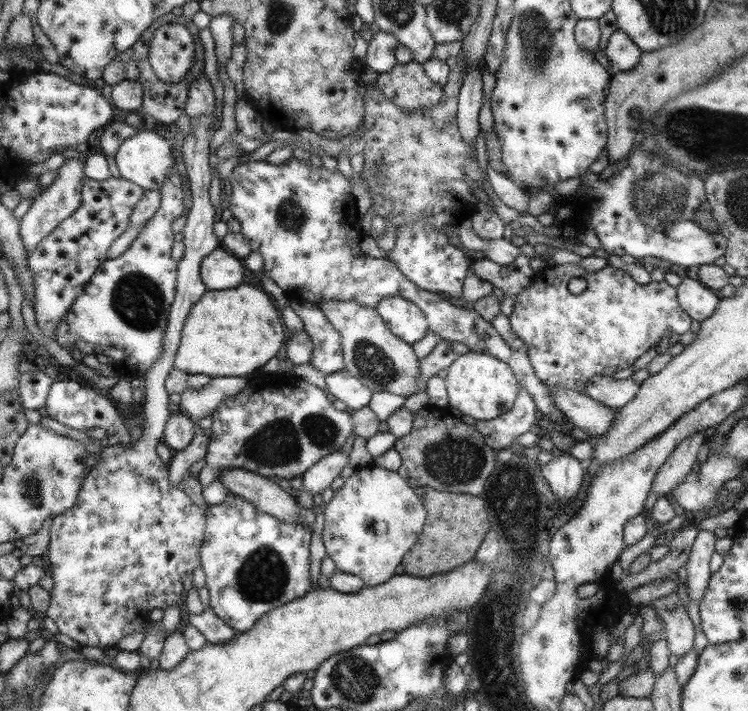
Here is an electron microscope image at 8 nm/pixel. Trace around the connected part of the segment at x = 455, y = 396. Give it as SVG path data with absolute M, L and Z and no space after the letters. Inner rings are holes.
M467 351L456 355L453 363L448 366L445 376L445 389L448 397L448 409L457 409L461 415L474 419L487 420L497 418L511 411L519 390L515 384L515 374L503 361L485 353Z

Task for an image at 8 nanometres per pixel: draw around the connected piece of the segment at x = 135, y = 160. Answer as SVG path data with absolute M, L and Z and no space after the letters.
M140 128L132 137L121 142L113 157L118 174L145 191L158 190L165 179L169 178L169 170L173 168L173 158L167 140L153 131Z

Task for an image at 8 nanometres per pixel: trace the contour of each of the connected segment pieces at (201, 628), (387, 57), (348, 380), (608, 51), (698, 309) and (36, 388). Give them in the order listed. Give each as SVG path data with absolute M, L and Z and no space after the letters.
M204 608L199 614L188 614L188 625L197 629L209 644L225 644L235 632L215 616L211 608Z
M377 32L365 42L366 68L373 70L378 75L389 72L396 66L395 50L399 41L393 35L385 32Z
M344 369L324 377L326 392L348 411L359 411L372 399L372 390L365 388L365 384Z
M616 29L609 36L604 54L614 72L631 70L639 62L642 50L627 37L625 32Z
M684 276L676 287L676 299L680 307L688 313L688 317L699 323L711 317L717 303L720 302L719 298L699 280Z
M39 370L21 374L19 386L17 386L21 406L24 409L36 411L43 407L52 382L45 372L39 372Z

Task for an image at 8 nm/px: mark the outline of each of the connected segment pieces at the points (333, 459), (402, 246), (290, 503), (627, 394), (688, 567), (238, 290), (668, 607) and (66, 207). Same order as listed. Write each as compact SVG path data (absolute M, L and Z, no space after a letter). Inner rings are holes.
M341 450L325 455L323 459L304 472L301 490L305 490L312 495L321 493L329 487L331 480L337 478L339 472L347 466L347 460L348 454Z
M416 220L410 226L401 226L396 229L394 243L393 249L387 253L389 261L392 261L413 284L416 284L417 288L435 294L446 292L453 299L458 298L465 275L469 273L470 259L449 243L447 235L435 232L424 222Z
M222 468L216 480L229 493L249 501L249 504L255 506L259 512L265 512L286 523L302 525L298 515L300 506L271 478L268 479L240 468Z
M609 376L591 377L585 383L583 395L607 408L623 409L625 404L635 399L640 384L633 382L630 378L624 380L614 380Z
M699 530L694 538L687 562L681 571L686 596L699 602L707 590L712 572L709 570L710 556L714 551L715 535Z
M241 283L235 288L205 292L197 302L197 308L189 312L189 320L185 320L185 328L180 330L180 342L174 356L173 369L189 374L201 374L215 379L218 377L246 377L253 370L261 368L269 358L279 354L277 350L283 346L285 328L279 320L277 310L273 308L269 296L253 286Z
M677 590L666 596L647 603L654 608L664 622L664 633L667 649L673 656L687 655L693 650L693 624L687 617L686 610L681 607L681 599Z
M85 155L81 157L67 159L58 169L57 176L53 183L40 191L40 194L32 200L28 210L18 221L19 238L23 245L24 252L28 255L35 250L37 243L43 240L51 231L68 216L71 216L80 203L80 188L82 185L83 164Z

